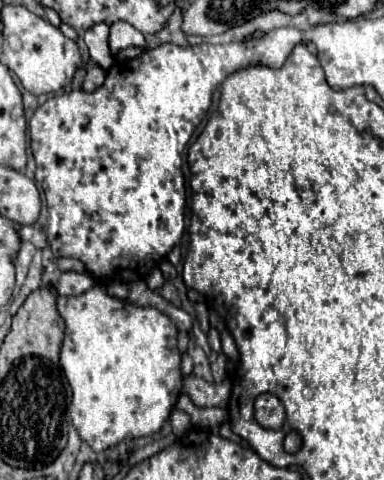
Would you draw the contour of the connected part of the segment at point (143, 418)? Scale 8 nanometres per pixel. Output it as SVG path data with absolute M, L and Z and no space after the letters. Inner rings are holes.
M100 284L78 296L56 296L66 322L60 366L72 386L72 424L80 438L102 452L124 438L150 436L168 420L180 390L178 328L156 308L138 308L102 290Z

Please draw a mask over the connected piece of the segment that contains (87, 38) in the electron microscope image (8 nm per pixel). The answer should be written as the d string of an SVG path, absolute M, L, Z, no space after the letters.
M96 24L94 28L90 28L84 34L84 42L90 50L90 58L94 62L98 62L104 70L108 70L112 66L112 56L108 50L108 26L106 24Z

